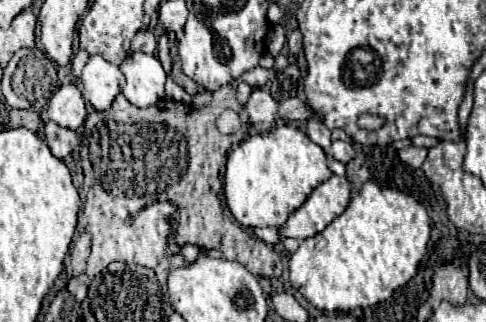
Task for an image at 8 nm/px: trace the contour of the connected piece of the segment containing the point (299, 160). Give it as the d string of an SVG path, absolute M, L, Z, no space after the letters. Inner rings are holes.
M277 125L269 133L245 139L229 155L223 191L229 211L243 227L281 227L309 193L331 175L319 145L297 127Z

